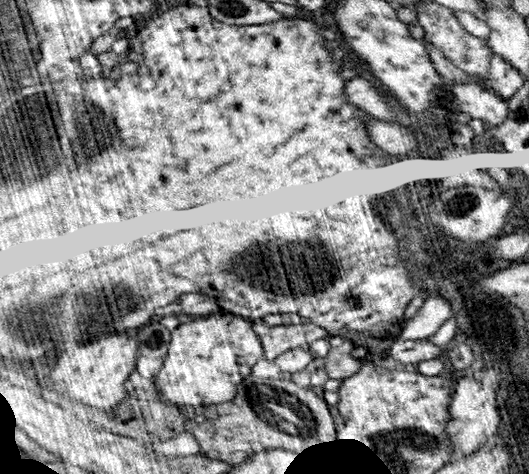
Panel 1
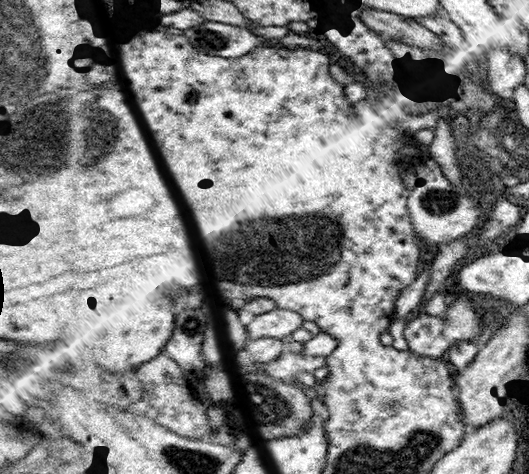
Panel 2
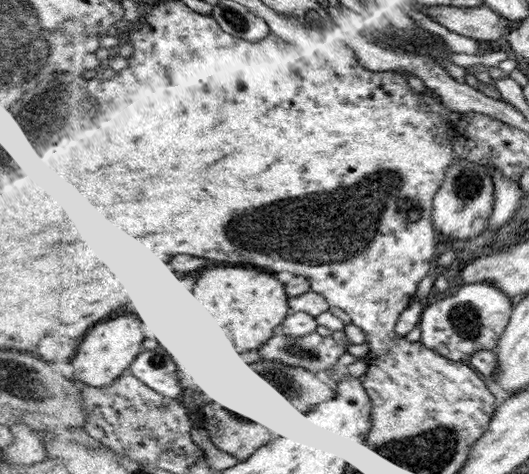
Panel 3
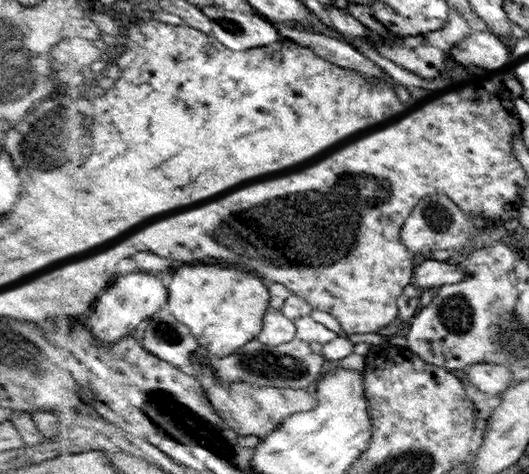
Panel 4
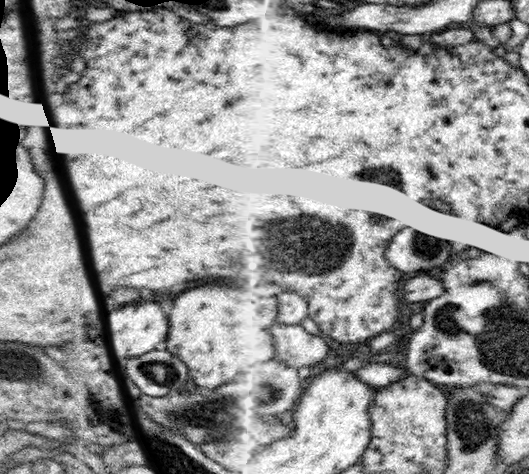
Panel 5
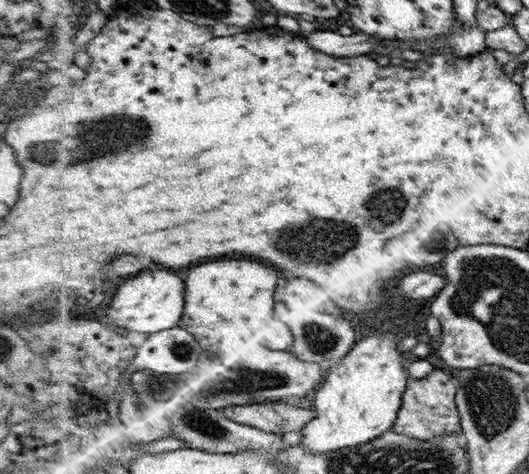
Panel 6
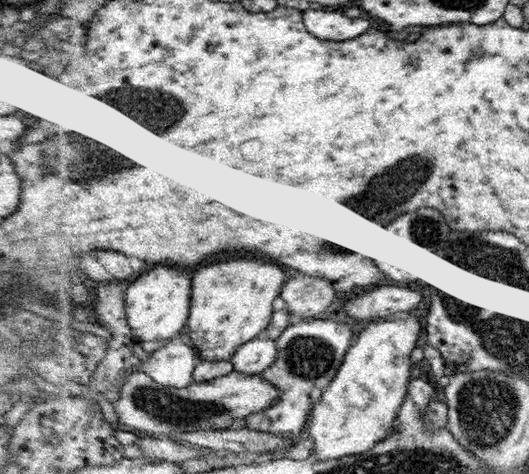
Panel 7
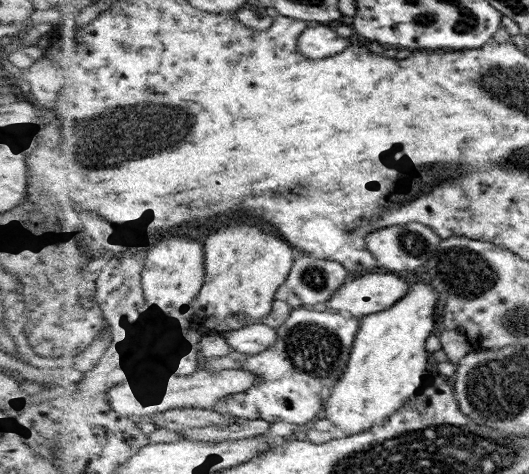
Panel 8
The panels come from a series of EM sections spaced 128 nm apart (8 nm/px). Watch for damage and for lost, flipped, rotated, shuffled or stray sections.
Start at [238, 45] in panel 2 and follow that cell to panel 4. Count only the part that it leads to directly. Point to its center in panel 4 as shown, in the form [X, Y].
[242, 32]

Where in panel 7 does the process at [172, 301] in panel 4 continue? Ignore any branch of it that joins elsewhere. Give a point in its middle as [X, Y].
[233, 302]

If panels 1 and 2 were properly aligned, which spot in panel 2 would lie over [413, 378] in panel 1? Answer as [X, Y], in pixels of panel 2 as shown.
[404, 367]

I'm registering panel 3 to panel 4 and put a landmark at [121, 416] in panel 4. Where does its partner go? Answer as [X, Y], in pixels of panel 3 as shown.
[116, 438]

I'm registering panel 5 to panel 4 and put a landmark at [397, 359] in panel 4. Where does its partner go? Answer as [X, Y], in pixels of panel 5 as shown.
[387, 374]

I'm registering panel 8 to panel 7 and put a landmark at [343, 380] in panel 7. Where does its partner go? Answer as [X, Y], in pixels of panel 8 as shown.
[347, 369]

